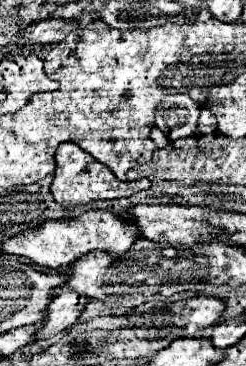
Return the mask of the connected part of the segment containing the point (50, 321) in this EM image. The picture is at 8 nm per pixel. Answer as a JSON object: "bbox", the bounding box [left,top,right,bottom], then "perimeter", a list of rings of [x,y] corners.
{"bbox":[35,292,89,340],"perimeter":[[[63,292],[61,296],[55,296],[55,298],[49,302],[47,310],[45,310],[43,328],[37,330],[35,340],[51,338],[51,336],[55,336],[57,332],[73,326],[87,302],[89,302],[89,298],[87,298],[87,296],[81,296],[81,294],[77,294],[77,292]]]}

